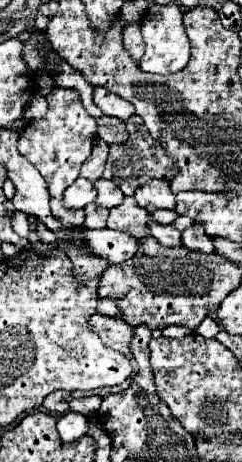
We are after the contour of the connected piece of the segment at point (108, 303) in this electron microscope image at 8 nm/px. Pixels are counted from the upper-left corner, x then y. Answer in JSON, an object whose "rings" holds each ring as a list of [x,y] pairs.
{"rings":[[[97,298],[97,312],[111,318],[123,318],[121,308],[117,306],[117,300],[113,298]]]}

